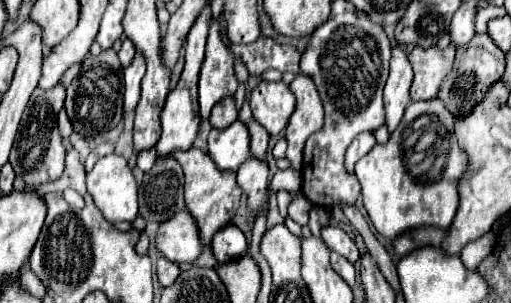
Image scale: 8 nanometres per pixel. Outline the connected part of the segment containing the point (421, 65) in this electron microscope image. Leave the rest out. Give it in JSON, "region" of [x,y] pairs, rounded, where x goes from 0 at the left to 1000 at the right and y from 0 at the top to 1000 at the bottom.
{"region":[[[881,145],[869,165],[857,152],[841,152],[841,158],[814,152],[798,178],[802,211],[810,224],[810,271],[802,290],[802,317],[810,337],[838,330],[857,310],[861,277],[885,231],[888,172],[892,172],[892,152]]]}

